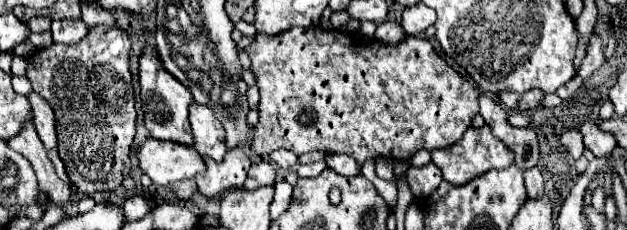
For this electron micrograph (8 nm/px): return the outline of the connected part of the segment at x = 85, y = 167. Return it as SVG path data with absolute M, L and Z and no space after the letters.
M97 25L75 45L53 43L47 49L37 49L27 59L27 77L33 91L47 99L57 117L57 141L59 157L65 163L71 183L83 195L93 195L97 191L113 191L121 187L123 179L131 171L131 145L135 137L135 97L129 73L129 37L119 27Z

